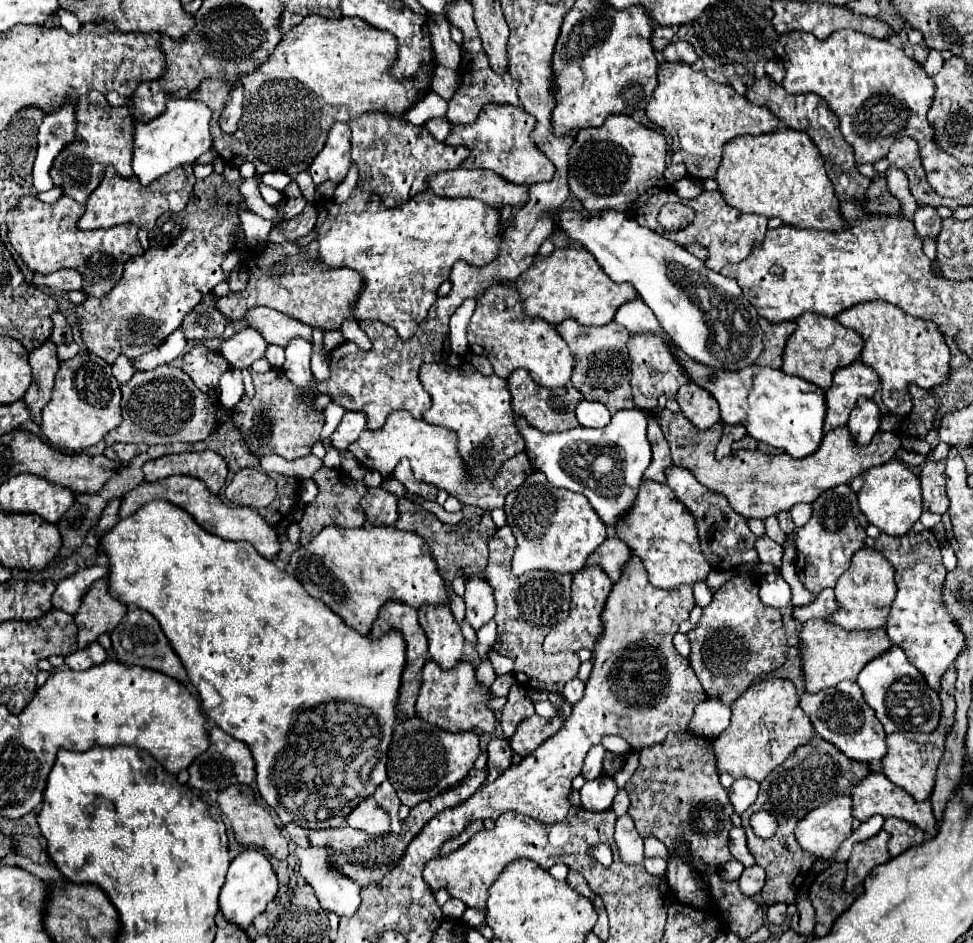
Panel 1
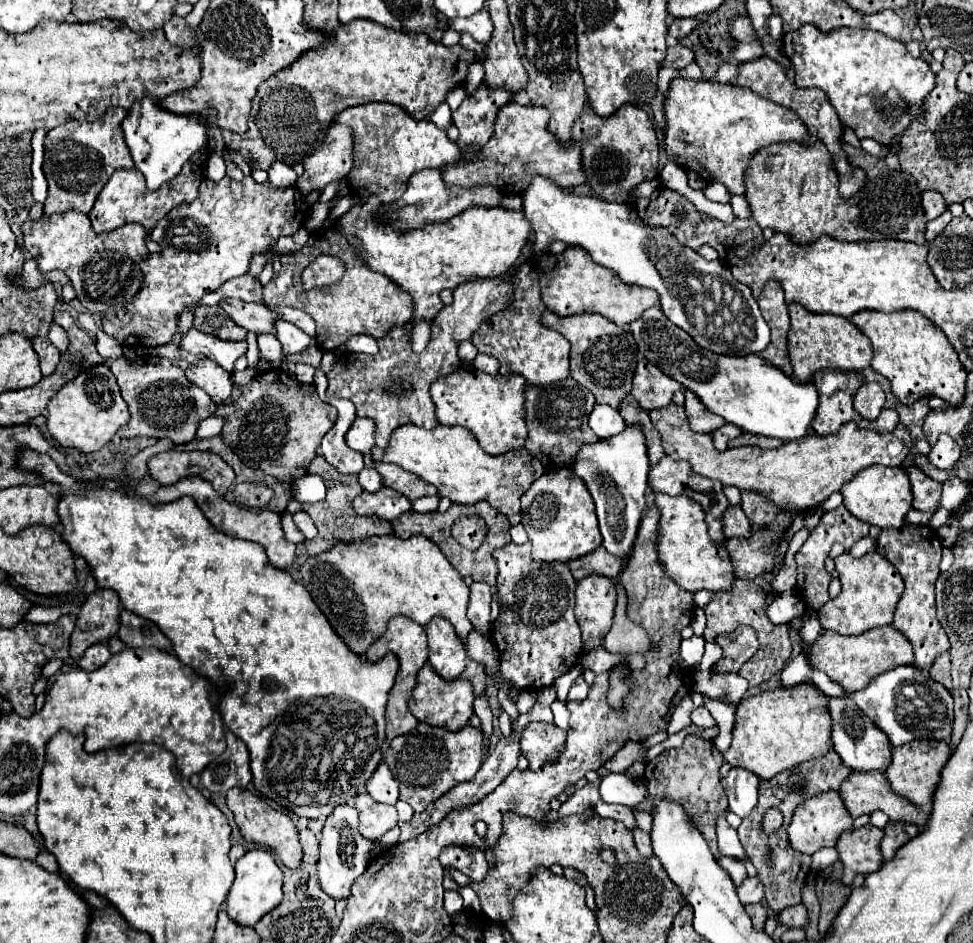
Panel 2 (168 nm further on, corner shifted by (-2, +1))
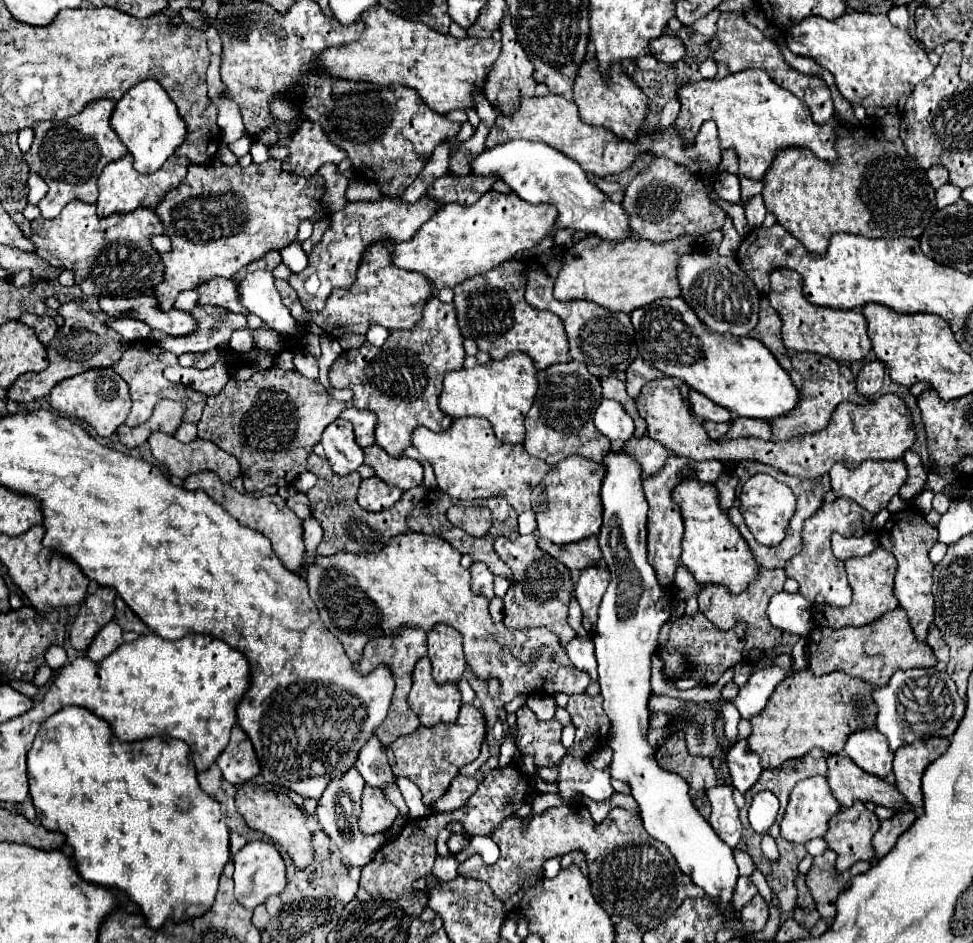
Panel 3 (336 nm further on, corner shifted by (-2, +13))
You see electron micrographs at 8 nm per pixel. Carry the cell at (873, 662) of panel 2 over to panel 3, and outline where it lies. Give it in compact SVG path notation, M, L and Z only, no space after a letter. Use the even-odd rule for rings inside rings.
M902 607L888 611L884 617L864 627L844 627L844 629L816 627L814 633L808 637L808 669L812 673L826 675L832 671L844 671L852 677L860 677L862 681L870 681L870 685L874 687L886 685L896 667L898 669L934 667L936 663L938 661L928 643L916 641Z

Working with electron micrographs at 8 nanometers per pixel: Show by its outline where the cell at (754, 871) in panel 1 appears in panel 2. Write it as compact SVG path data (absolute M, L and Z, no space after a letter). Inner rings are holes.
M746 877L744 883L738 887L738 897L744 905L760 903L764 899L764 885L760 885L758 877Z

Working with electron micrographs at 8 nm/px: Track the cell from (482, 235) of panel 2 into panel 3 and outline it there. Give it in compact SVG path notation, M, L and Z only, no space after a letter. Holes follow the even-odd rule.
M488 191L474 205L446 203L414 233L412 239L384 243L392 249L390 257L396 267L422 273L438 293L444 287L456 287L474 275L502 265L518 251L534 247L550 233L554 219L554 205L532 205L516 197L516 193L502 195Z

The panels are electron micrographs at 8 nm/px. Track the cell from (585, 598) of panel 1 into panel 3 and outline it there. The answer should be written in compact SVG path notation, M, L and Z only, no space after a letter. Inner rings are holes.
M586 567L580 571L580 579L576 583L576 599L582 607L582 625L586 631L596 629L598 605L602 601L604 589L608 589L610 573L604 567Z

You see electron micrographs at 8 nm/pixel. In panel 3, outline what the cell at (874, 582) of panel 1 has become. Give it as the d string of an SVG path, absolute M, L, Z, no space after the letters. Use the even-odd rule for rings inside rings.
M878 545L870 555L846 559L844 567L846 567L848 581L850 581L850 587L852 587L852 603L848 607L826 605L822 613L814 613L816 615L814 621L818 625L832 627L832 629L842 629L846 625L862 627L862 625L868 625L870 621L874 621L874 619L882 617L884 613L888 613L888 611L898 607L898 599L892 593L894 571L896 571L896 557L892 553L888 553L882 545Z

